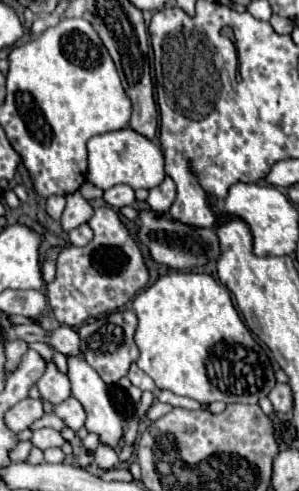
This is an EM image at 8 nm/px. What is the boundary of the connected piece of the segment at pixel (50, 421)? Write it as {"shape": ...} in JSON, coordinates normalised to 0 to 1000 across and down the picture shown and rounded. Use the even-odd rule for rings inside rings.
{"shape":[[[181,841],[147,843],[140,851],[117,857],[100,870],[104,876],[117,878],[144,870],[174,870],[194,878],[217,872],[211,857],[194,851]]]}

